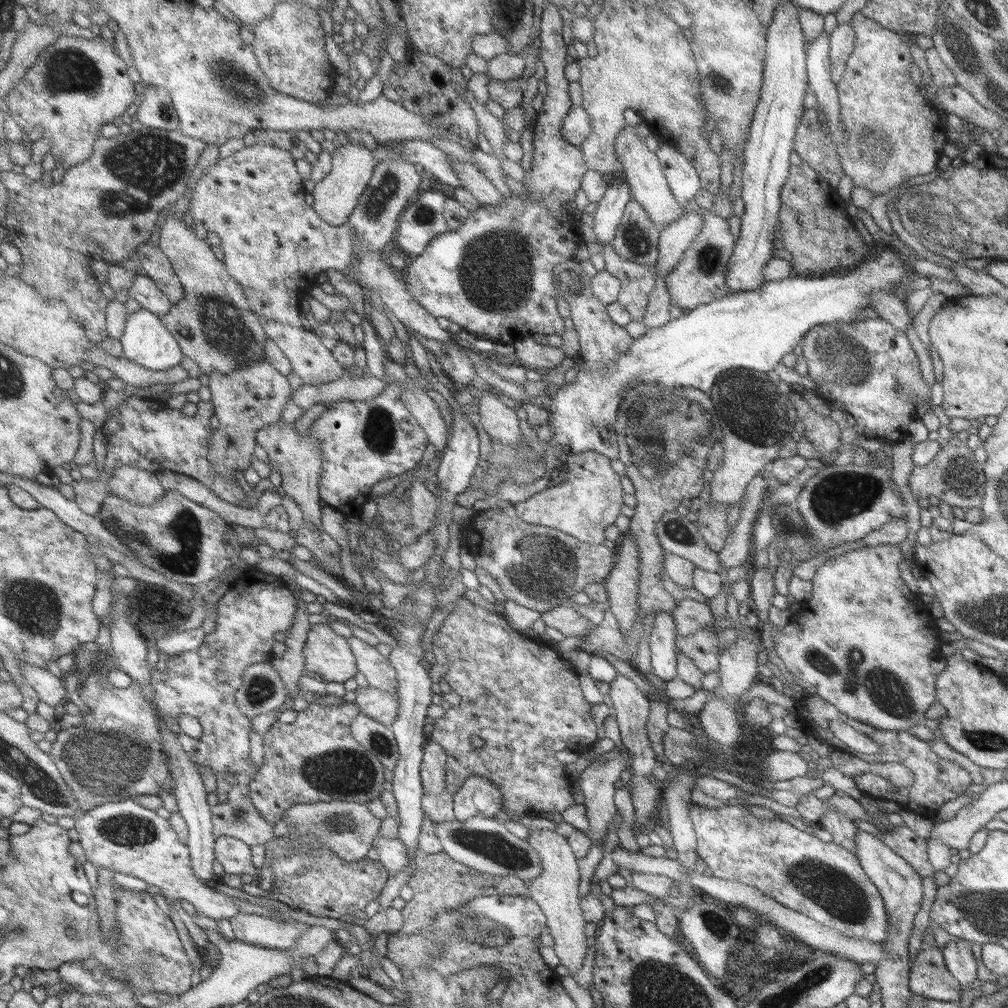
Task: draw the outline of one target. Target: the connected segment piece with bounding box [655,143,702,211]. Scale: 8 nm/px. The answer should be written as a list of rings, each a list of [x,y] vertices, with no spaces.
[[[665,143],[665,145],[659,147],[655,153],[664,171],[664,176],[670,187],[670,191],[672,191],[672,194],[676,197],[676,201],[678,201],[684,211],[684,206],[687,205],[689,200],[694,199],[696,192],[700,191],[702,188],[698,172],[696,172],[696,168],[694,168],[690,160],[688,160],[674,145]]]

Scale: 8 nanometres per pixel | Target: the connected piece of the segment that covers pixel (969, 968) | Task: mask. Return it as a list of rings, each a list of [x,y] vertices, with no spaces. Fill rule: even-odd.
[[[959,938],[959,940],[950,941],[941,949],[949,974],[967,989],[978,980],[976,959],[972,955],[971,945],[967,940]]]

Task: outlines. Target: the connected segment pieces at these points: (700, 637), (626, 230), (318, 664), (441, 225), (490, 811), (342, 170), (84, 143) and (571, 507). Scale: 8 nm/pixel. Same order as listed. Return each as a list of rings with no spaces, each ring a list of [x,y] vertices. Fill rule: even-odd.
[[[698,629],[696,633],[690,633],[686,637],[676,635],[676,651],[688,656],[698,670],[702,672],[714,672],[719,667],[721,651],[728,645],[720,644],[719,631],[712,629]]]
[[[632,199],[626,206],[618,231],[611,241],[620,259],[654,266],[658,259],[658,242],[662,227],[654,225],[642,206]]]
[[[330,622],[313,625],[306,642],[306,664],[308,670],[320,674],[329,682],[348,682],[356,678],[359,666],[349,638],[341,636],[330,626]]]
[[[438,187],[426,191],[401,217],[396,246],[406,254],[423,256],[438,236],[450,231],[445,211],[449,197]]]
[[[482,776],[466,780],[464,788],[455,796],[455,811],[458,821],[470,820],[474,816],[496,818],[502,810],[502,791]]]
[[[352,141],[337,148],[332,156],[333,168],[331,172],[316,184],[313,192],[315,197],[314,209],[317,209],[321,218],[328,221],[330,225],[340,227],[349,223],[349,219],[366,194],[366,189],[370,186],[379,164],[375,151],[364,144],[356,145]]]
[[[62,35],[56,44],[40,54],[38,63],[26,73],[24,80],[18,83],[16,90],[10,92],[5,102],[10,116],[25,134],[36,128],[44,130],[43,138],[52,144],[49,152],[54,154],[68,171],[72,166],[86,162],[95,152],[96,144],[103,135],[102,128],[107,123],[114,122],[120,116],[127,118],[128,108],[136,102],[136,96],[136,82],[130,78],[128,63],[120,57],[112,39],[105,39],[102,35],[90,39]]]
[[[592,450],[570,454],[565,459],[568,469],[565,481],[549,486],[528,502],[520,504],[516,511],[517,515],[530,524],[558,529],[584,543],[604,543],[605,528],[614,524],[624,504],[621,476],[614,472],[610,461],[612,460],[604,454]]]

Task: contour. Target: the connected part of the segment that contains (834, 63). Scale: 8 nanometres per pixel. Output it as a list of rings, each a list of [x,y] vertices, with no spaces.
[[[850,24],[837,26],[829,34],[830,74],[834,84],[840,82],[844,74],[846,61],[854,50],[854,41],[856,41],[856,36]]]

